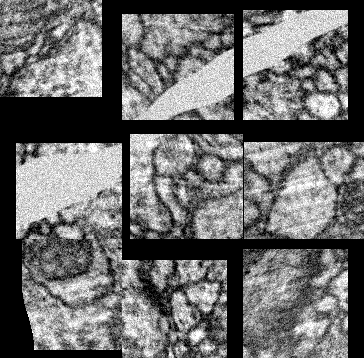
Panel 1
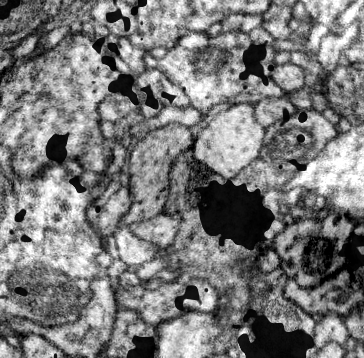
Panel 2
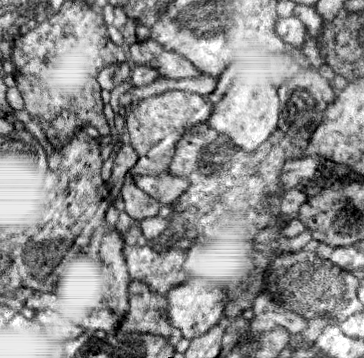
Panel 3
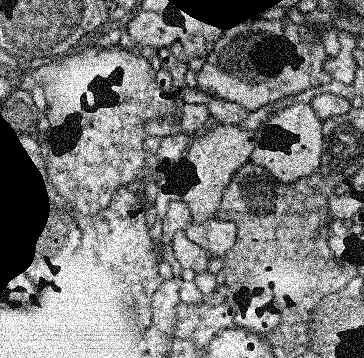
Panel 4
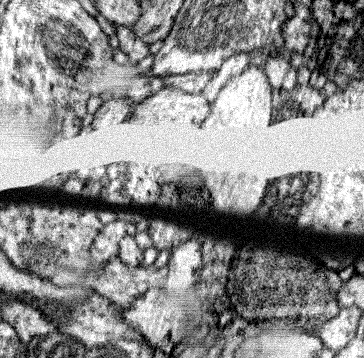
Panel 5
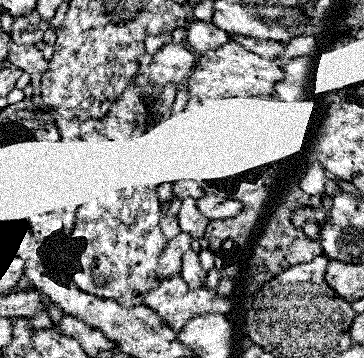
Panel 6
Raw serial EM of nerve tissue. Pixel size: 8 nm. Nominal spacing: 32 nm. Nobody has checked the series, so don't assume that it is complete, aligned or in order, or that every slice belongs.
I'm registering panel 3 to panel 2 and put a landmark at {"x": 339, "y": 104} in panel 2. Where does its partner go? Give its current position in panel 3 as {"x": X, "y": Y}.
{"x": 334, "y": 60}

